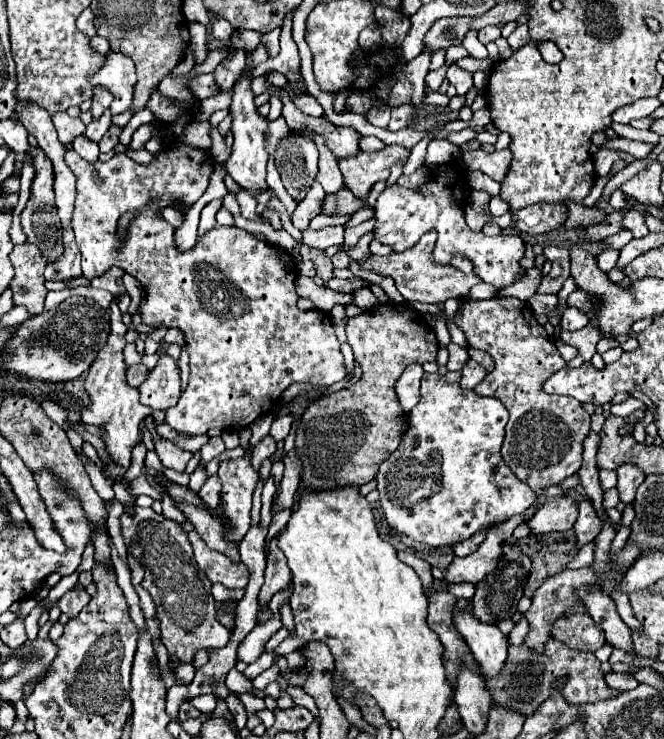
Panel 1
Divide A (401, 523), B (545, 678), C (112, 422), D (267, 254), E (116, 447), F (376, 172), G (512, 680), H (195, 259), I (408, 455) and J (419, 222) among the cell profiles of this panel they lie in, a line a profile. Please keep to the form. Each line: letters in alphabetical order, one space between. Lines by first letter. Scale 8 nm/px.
A I
B G
C E
D H
F
J

